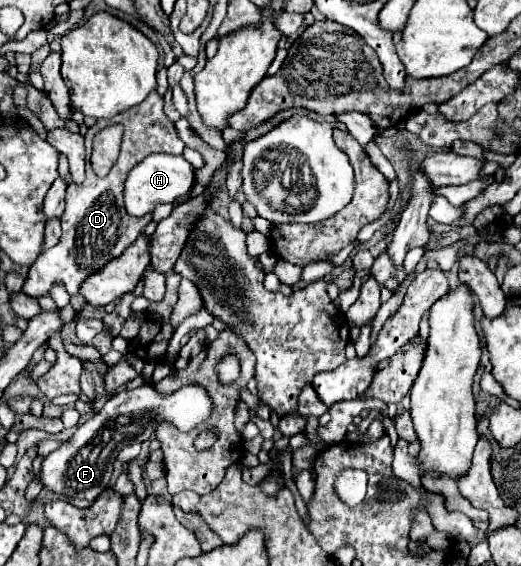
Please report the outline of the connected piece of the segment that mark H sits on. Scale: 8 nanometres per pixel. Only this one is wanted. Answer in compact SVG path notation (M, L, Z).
M152 154L150 158L136 164L124 182L124 208L130 216L144 216L152 212L158 204L172 204L178 196L186 194L194 182L194 168L184 160L184 156Z

